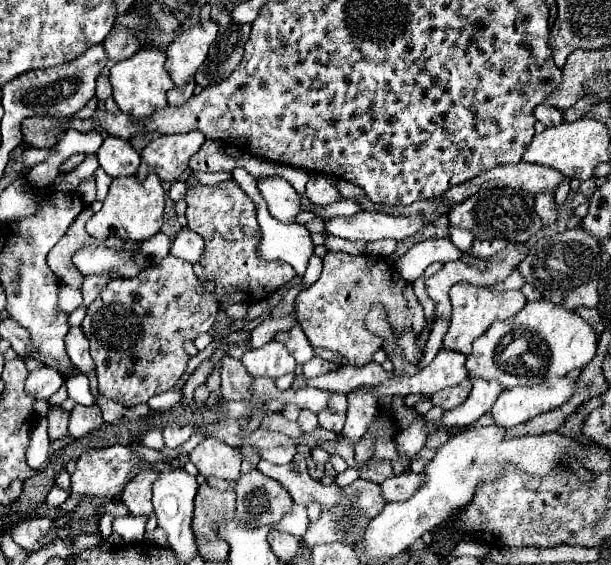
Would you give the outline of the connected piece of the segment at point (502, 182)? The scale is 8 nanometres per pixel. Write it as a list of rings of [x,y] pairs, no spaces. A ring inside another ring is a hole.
[[[517,162],[507,166],[495,166],[493,170],[469,180],[467,184],[457,184],[455,188],[443,194],[443,200],[451,204],[461,204],[469,196],[473,196],[481,188],[517,188],[527,194],[541,194],[541,192],[555,192],[565,176],[551,166]]]

